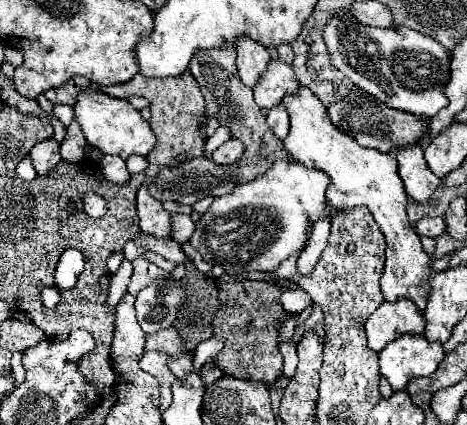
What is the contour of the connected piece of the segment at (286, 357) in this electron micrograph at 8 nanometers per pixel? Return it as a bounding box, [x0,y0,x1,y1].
[279,341,297,377]

